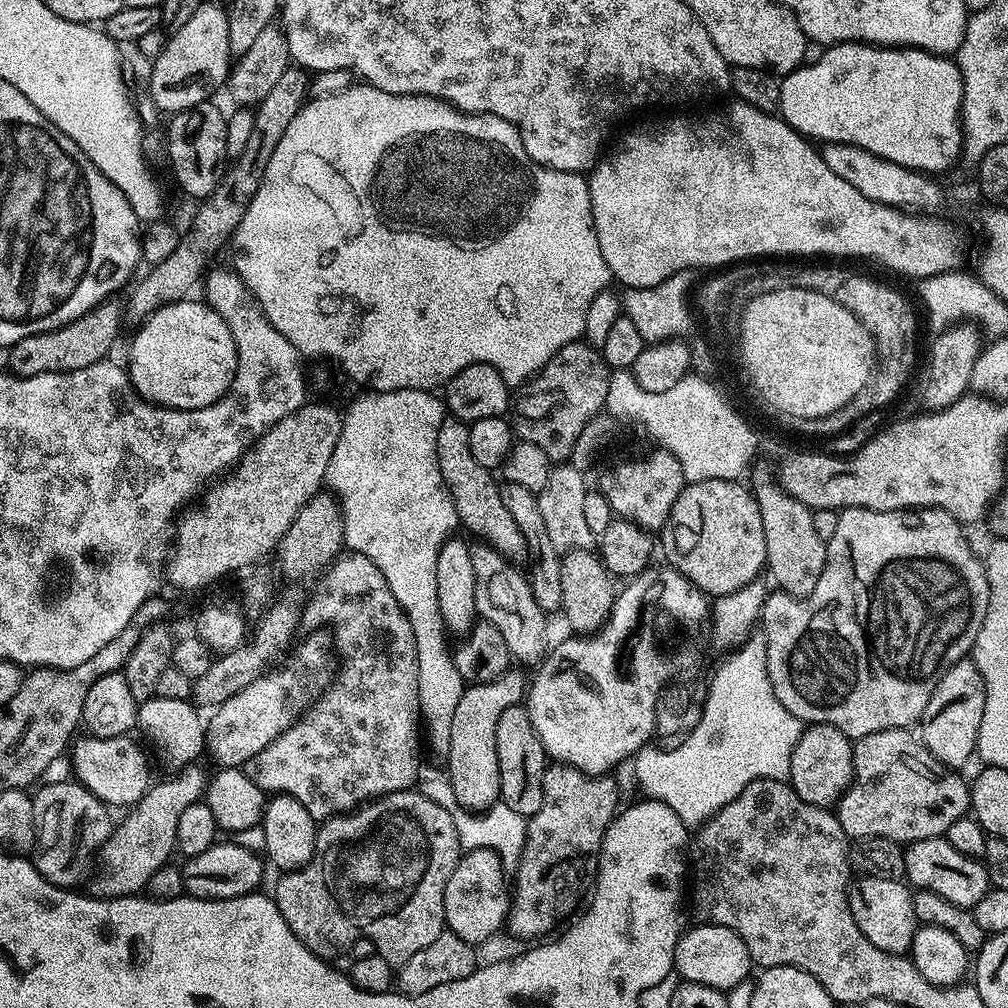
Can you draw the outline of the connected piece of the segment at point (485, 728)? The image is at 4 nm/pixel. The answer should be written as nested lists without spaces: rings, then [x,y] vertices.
[[[515,670],[503,672],[497,680],[476,682],[465,687],[454,718],[450,721],[450,754],[446,771],[450,786],[454,786],[454,798],[477,814],[489,809],[500,798],[500,775],[498,774],[498,746],[496,726],[498,714],[510,706],[520,704],[526,696],[526,676]]]

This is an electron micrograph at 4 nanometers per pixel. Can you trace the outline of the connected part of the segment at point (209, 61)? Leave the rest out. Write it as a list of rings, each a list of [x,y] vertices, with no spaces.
[[[209,2],[202,3],[185,25],[169,35],[165,49],[151,61],[148,92],[153,102],[167,114],[175,114],[215,97],[212,95],[225,87],[230,75],[230,55],[227,11]]]

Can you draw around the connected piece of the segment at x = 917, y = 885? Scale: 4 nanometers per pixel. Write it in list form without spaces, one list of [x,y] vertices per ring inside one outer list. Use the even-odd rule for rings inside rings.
[[[927,836],[913,840],[903,849],[904,875],[913,889],[942,894],[946,902],[971,909],[972,905],[989,891],[988,869],[979,859],[962,854],[950,846],[944,836]]]

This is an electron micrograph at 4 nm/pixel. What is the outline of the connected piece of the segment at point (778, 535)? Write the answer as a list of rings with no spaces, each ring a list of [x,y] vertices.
[[[774,482],[764,484],[758,490],[755,489],[754,495],[762,514],[762,530],[766,538],[766,572],[776,579],[775,587],[787,596],[801,598],[809,596],[814,586],[818,586],[818,578],[822,578],[822,570],[828,557],[827,543],[822,538],[818,538],[818,533],[814,531],[813,509],[798,502],[798,498],[786,494],[784,489]]]

